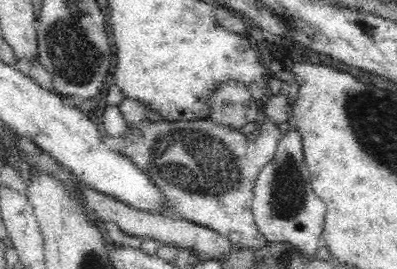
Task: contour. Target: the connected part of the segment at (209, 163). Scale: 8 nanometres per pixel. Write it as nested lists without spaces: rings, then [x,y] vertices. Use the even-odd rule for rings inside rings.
[[[264,115],[262,120],[260,133],[253,144],[255,151],[240,151],[240,135],[207,118],[182,122],[148,120],[140,123],[138,127],[127,127],[121,133],[122,143],[118,145],[117,152],[127,157],[143,175],[147,175],[147,179],[161,193],[161,205],[163,209],[167,209],[168,213],[213,229],[220,235],[226,236],[236,247],[258,251],[266,247],[268,241],[265,235],[260,233],[253,218],[251,210],[253,185],[259,169],[272,159],[282,133],[281,126],[270,116]]]

